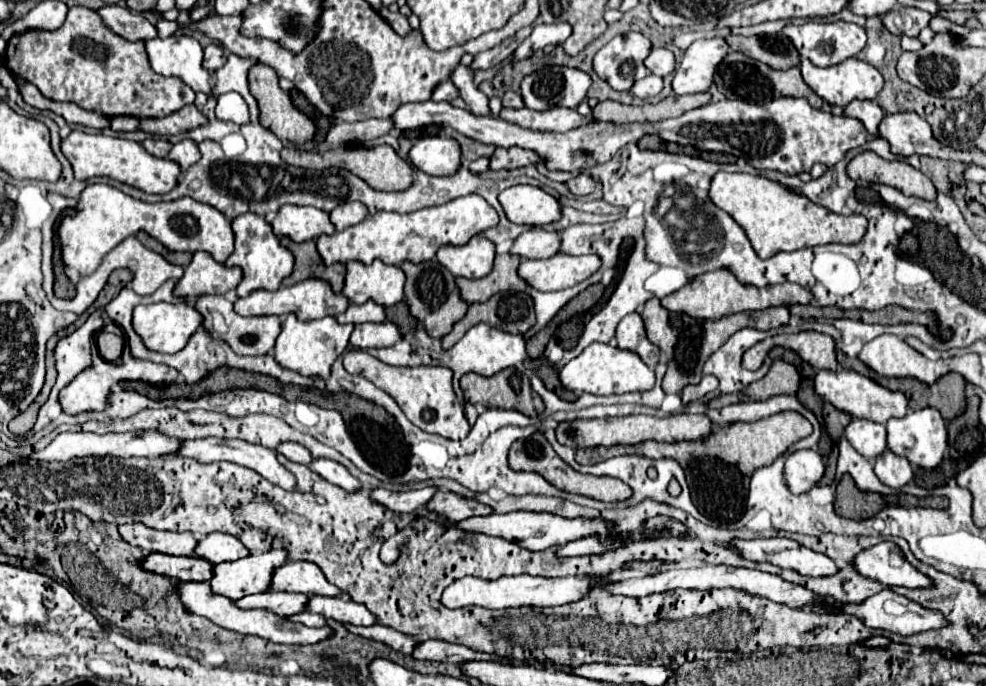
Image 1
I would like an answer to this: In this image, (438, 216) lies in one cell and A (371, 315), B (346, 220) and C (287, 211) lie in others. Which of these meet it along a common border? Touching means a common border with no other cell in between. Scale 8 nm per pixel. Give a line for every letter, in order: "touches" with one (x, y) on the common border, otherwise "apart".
A: apart
B: touches (352, 225)
C: touches (326, 234)

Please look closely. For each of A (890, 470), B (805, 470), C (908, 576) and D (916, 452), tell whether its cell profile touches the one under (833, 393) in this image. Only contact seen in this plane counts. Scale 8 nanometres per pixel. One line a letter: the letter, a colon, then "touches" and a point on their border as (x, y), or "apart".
A: apart
B: apart
C: apart
D: touches (897, 417)

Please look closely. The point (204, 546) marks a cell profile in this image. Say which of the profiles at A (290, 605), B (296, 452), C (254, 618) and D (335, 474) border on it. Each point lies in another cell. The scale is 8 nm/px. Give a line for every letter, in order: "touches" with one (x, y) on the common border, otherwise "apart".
A: apart
B: apart
C: apart
D: apart

